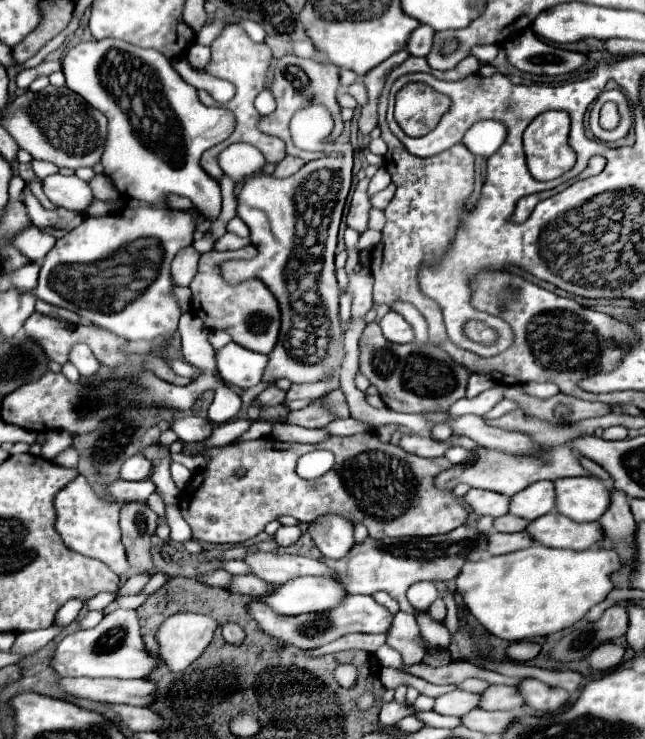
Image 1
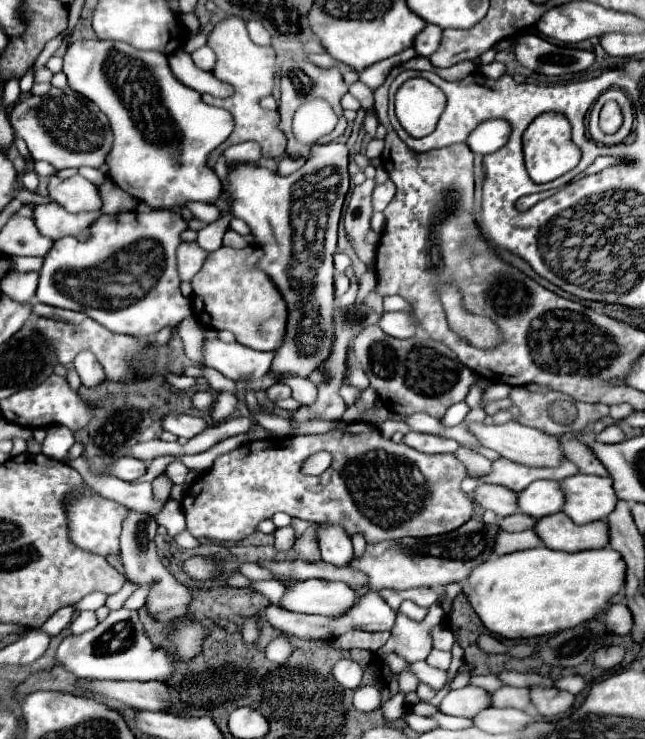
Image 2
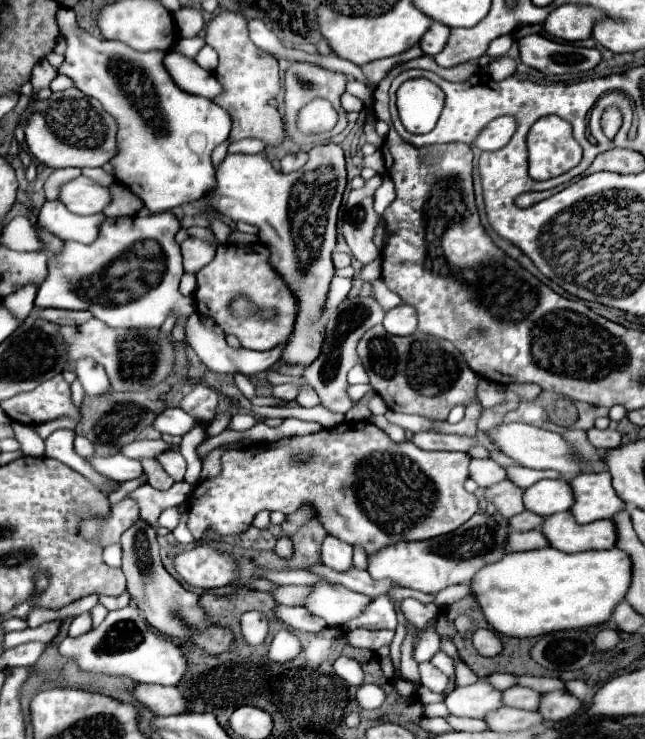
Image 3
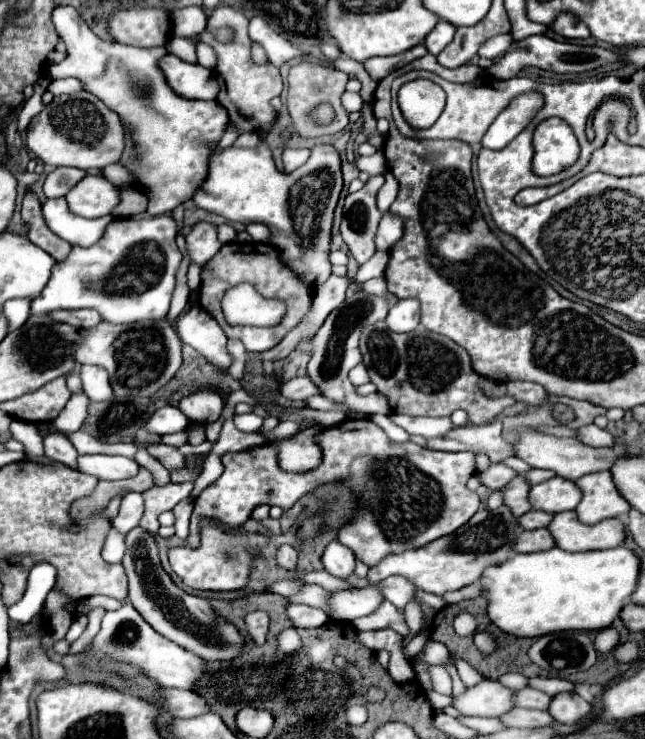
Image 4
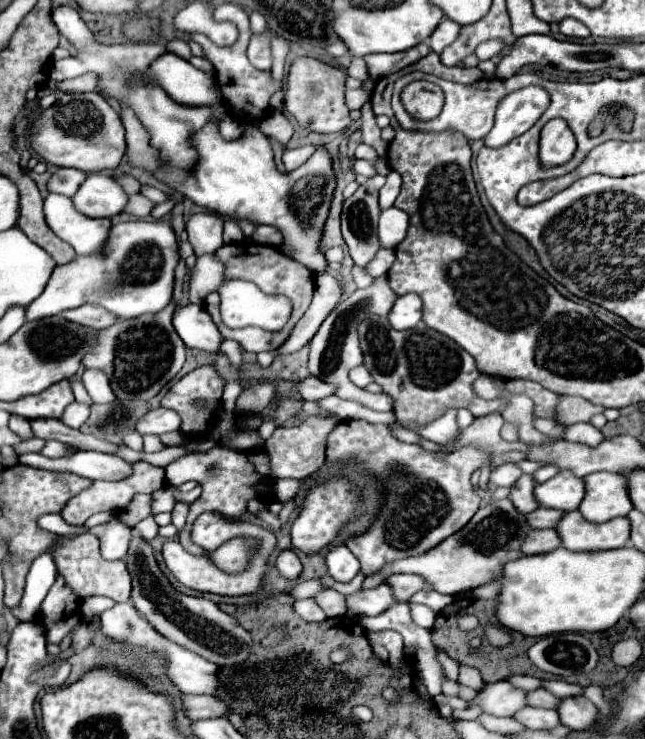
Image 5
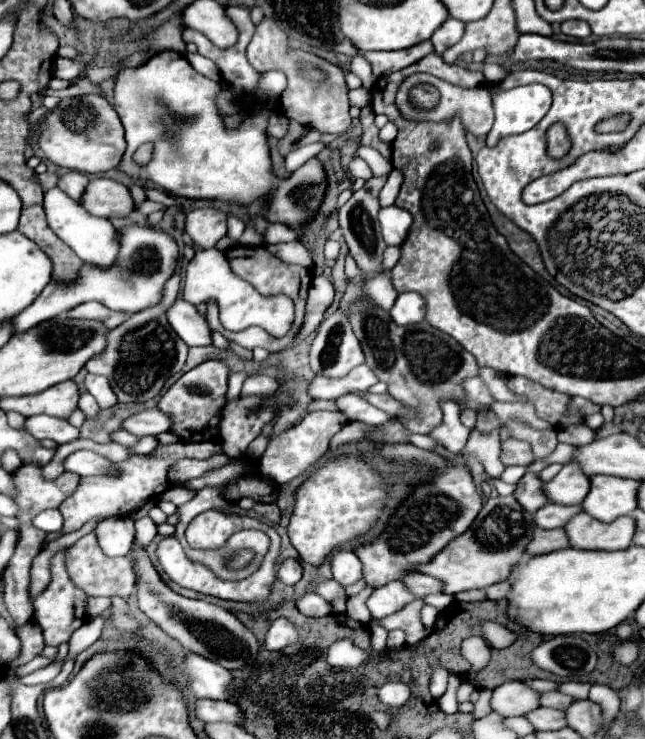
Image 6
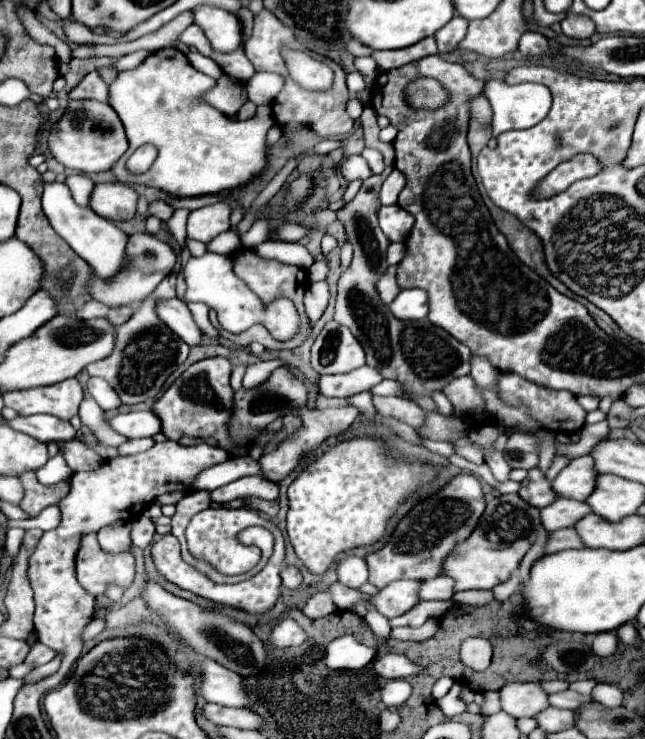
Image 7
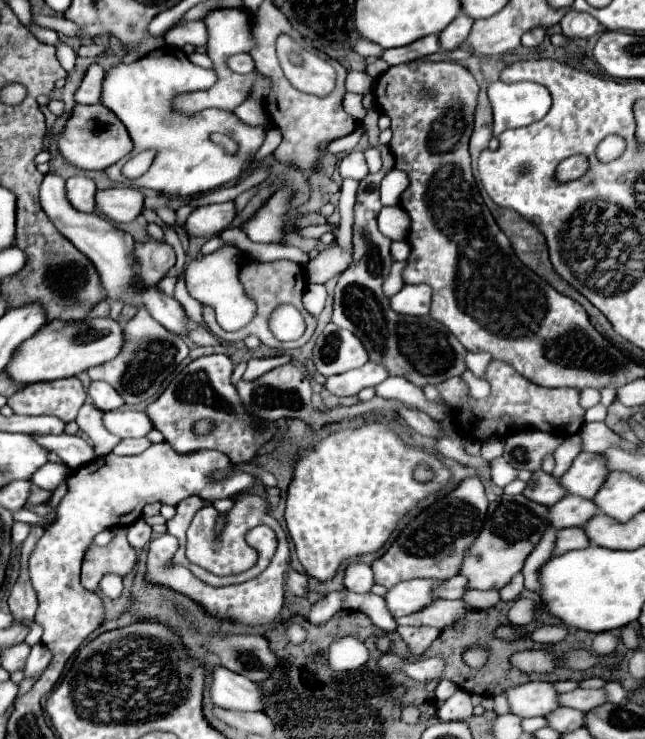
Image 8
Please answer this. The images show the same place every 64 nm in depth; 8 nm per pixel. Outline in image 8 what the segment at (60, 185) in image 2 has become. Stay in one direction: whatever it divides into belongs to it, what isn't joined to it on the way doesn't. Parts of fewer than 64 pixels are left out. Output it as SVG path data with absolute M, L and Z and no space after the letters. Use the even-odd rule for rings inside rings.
M130 186L100 190L96 194L96 208L114 222L132 222L144 208L144 196Z

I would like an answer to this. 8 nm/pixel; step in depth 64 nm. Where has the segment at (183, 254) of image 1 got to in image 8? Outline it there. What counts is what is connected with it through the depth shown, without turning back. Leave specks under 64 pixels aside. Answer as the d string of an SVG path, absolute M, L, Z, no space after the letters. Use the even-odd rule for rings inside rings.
M222 202L222 204L208 204L196 208L188 220L186 220L186 230L192 236L208 236L208 234L218 234L236 216L236 206L234 202Z

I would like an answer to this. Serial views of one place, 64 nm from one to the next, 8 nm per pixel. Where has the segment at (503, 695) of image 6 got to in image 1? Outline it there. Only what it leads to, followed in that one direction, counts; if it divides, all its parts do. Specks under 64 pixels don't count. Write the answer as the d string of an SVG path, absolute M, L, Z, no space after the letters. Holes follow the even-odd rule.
M454 690L448 694L442 694L436 698L434 710L438 714L448 714L448 716L464 716L470 710L476 710L480 704L480 694L466 692L466 690Z

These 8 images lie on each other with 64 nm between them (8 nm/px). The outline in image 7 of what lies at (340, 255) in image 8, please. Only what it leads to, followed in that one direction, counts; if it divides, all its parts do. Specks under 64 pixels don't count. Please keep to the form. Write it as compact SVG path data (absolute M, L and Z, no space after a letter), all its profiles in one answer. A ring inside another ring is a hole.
M328 258L314 260L314 264L308 268L308 278L310 278L310 282L326 280L326 274L328 274L328 270L330 270L330 262L328 262Z

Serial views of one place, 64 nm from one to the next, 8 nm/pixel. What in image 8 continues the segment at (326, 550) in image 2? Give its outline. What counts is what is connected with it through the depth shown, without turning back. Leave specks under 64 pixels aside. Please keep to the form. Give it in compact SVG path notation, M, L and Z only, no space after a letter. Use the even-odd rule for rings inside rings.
M352 564L346 570L346 578L344 584L350 592L358 592L358 594L370 594L374 582L374 572L368 564Z

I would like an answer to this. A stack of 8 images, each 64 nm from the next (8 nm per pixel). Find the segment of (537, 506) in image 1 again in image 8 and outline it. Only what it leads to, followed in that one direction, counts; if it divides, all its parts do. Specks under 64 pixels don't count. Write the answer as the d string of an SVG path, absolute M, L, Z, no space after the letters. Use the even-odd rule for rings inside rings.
M580 452L560 482L570 494L594 498L596 492L604 486L608 474L610 470L606 468L606 458L602 458L602 454Z

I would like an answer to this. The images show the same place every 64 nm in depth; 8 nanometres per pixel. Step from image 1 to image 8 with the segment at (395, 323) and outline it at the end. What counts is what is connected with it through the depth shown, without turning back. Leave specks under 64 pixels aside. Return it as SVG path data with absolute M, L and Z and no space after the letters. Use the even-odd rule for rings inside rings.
M406 284L390 298L390 306L394 306L398 314L426 316L430 312L430 296L432 288L428 284Z

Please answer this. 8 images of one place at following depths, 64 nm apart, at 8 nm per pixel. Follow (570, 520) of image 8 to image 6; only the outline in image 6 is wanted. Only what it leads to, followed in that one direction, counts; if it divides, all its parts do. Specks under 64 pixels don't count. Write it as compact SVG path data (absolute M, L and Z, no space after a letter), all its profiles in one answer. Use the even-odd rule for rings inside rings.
M546 504L542 506L536 514L536 526L544 528L544 530L552 530L552 528L562 528L570 522L570 518L574 518L576 514L582 512L582 506L564 506L564 504Z

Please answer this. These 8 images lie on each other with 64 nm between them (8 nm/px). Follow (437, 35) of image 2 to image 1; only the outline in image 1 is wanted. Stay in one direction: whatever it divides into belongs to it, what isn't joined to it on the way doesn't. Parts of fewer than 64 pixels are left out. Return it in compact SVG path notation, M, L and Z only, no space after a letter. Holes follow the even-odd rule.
M422 24L418 30L414 30L414 34L410 36L410 54L412 56L428 56L428 52L432 50L434 44L434 34L436 30L428 24Z

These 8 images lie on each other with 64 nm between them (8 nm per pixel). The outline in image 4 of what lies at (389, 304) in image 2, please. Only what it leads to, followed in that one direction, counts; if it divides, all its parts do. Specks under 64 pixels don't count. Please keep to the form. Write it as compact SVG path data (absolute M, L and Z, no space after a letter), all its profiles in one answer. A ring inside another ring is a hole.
M384 278L368 280L368 282L364 282L364 284L362 284L362 288L364 288L366 292L370 292L370 294L386 294L386 296L390 298L390 302L392 302L392 304L398 300L394 294L390 294L390 292L388 292L388 288L386 288L386 280L384 280Z

